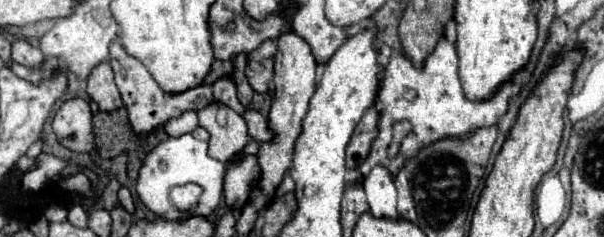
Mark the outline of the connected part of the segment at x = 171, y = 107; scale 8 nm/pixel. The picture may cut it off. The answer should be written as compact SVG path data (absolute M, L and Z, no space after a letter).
M115 41L115 45L111 45L111 59L109 59L109 63L111 63L113 73L115 73L117 89L121 91L123 103L127 107L129 123L131 123L133 131L139 137L147 137L155 127L165 125L169 119L181 117L185 111L197 111L197 101L199 101L199 111L213 101L213 95L211 95L211 87L209 85L201 85L201 87L189 89L187 93L179 93L179 95L165 93L157 85L157 81L151 77L151 73L135 57L127 55L127 51L117 41Z

